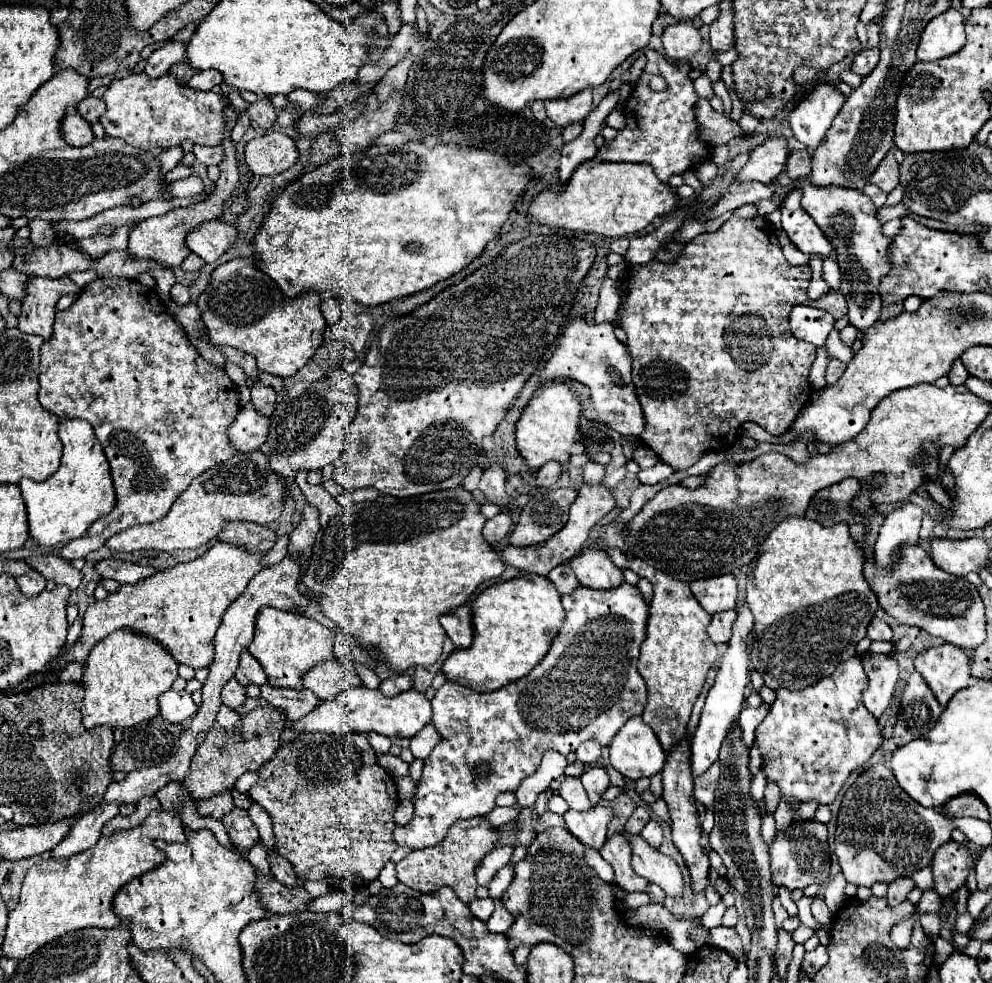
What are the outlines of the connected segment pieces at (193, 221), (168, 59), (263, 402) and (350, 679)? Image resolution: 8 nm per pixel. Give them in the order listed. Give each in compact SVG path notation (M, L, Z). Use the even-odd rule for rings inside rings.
M227 93L221 95L221 101L223 101L223 105L225 105L225 109L223 109L223 115L225 115L225 137L223 137L223 141L221 141L221 147L223 147L223 161L221 161L221 165L219 165L221 177L217 179L219 183L217 183L215 191L207 197L207 201L201 201L201 203L197 203L197 205L193 205L193 207L173 209L173 211L169 211L169 213L165 213L165 215L161 215L161 217L149 217L149 219L145 219L145 221L133 225L133 229L131 229L131 233L129 233L129 243L127 243L127 249L125 249L127 255L129 255L129 259L149 259L149 261L159 263L159 265L169 267L169 269L171 269L171 267L179 267L179 265L183 263L183 259L191 253L191 251L187 249L187 245L185 245L185 235L187 235L187 231L191 231L195 225L199 225L199 223L203 223L203 221L209 221L209 219L219 217L223 201L225 201L225 199L231 195L231 191L237 187L237 183L239 183L239 169L237 169L237 159L235 159L235 147L233 147L233 143L231 143L231 131L233 131L233 127L235 127L235 123L237 123L237 113L235 113L235 107L231 105Z
M171 41L151 53L145 65L145 73L149 77L163 77L169 73L171 65L181 63L181 61L185 61L185 43Z
M253 385L251 387L251 403L257 413L271 415L275 411L275 391L269 385Z
M331 659L315 665L315 669L303 677L303 685L319 699L333 699L343 689L363 685L363 681L353 669L347 669L345 665L339 665L337 659Z

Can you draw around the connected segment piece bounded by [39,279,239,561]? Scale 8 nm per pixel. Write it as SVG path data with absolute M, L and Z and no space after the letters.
M95 279L83 287L69 309L55 315L51 341L45 341L41 347L39 381L39 401L45 409L59 419L79 417L93 425L111 465L117 497L113 511L97 519L83 539L79 537L65 543L61 549L55 549L55 555L67 561L99 551L111 535L127 527L159 521L197 475L237 453L225 435L227 425L239 411L237 387L223 369L207 363L197 353L181 325L165 311L157 291L135 279Z

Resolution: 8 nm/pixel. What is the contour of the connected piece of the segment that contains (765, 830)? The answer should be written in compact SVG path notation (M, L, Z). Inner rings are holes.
M763 813L763 827L761 827L761 833L763 833L763 843L765 843L765 845L771 845L773 839L775 839L775 835L777 835L773 815Z

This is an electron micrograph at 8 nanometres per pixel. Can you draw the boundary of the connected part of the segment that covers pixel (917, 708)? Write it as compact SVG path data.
M913 671L905 685L897 723L893 727L895 745L905 745L913 739L927 735L941 713L943 707L935 699L925 679L917 671Z

